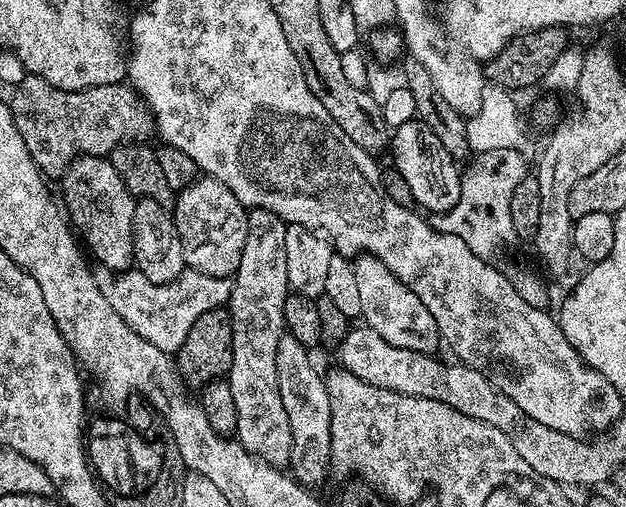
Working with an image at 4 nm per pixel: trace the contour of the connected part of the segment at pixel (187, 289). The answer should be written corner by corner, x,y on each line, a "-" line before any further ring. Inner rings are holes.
105,268
93,271
100,292
104,292
104,300
116,308
116,313
132,332
144,336
156,348
165,354
173,355
183,344
184,336
188,336
188,328
204,316
204,312
225,307
230,301
230,278
208,276
199,270
185,269
174,282
156,285
148,276
137,270
119,270
117,272

